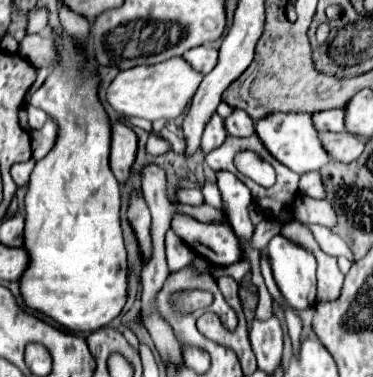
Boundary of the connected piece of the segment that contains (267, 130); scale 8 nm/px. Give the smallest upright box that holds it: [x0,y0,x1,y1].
[256,112,330,174]

